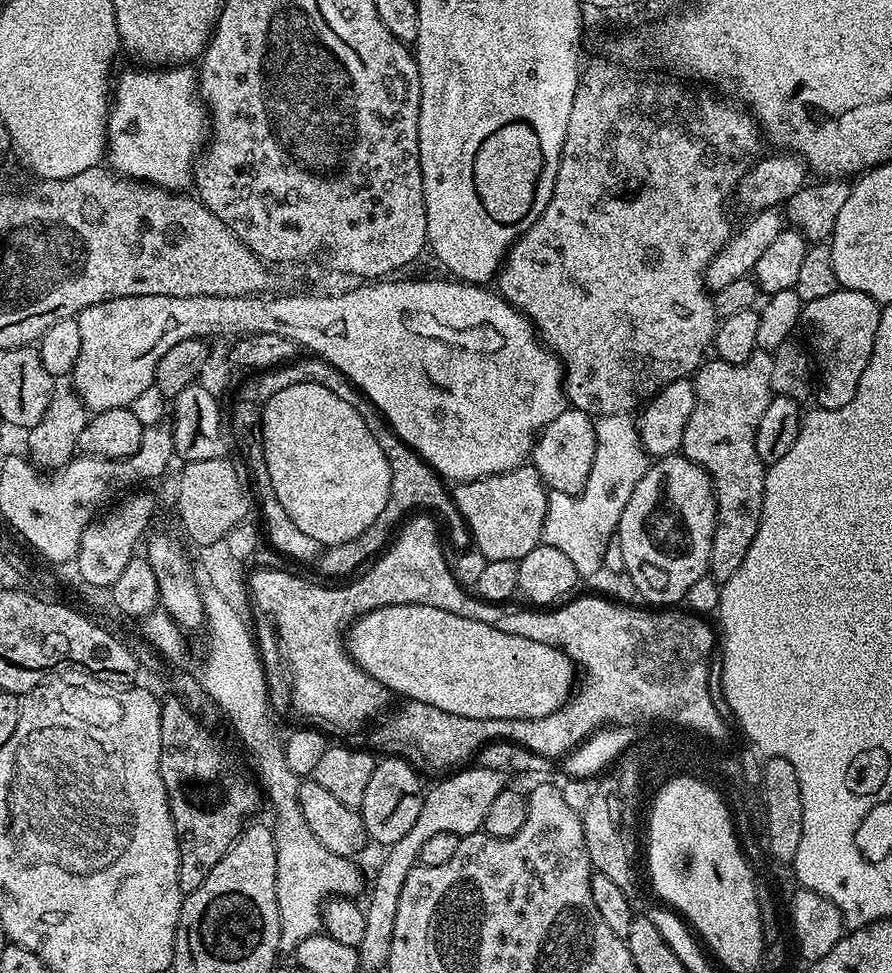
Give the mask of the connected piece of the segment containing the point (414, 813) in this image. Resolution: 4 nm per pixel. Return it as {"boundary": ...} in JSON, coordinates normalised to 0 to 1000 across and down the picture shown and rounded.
{"boundary":[[[430,779],[423,784],[419,795],[415,795],[415,804],[410,804],[410,816],[406,816],[401,831],[418,864],[423,863],[429,869],[436,869],[459,856],[469,842],[476,817],[473,809],[471,810],[470,800],[472,801],[467,790],[455,781]]]}

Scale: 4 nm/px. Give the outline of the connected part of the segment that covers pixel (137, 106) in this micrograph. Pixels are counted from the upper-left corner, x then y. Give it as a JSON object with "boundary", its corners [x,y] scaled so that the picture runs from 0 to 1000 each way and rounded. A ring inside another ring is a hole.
{"boundary":[[[148,68],[145,74],[129,79],[121,109],[119,169],[127,177],[164,189],[175,189],[198,199],[217,189],[217,170],[231,148],[235,123],[224,102],[222,78],[211,68]]]}

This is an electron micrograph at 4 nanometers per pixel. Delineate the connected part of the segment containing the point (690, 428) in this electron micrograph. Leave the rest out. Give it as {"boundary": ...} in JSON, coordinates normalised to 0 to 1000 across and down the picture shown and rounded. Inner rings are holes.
{"boundary":[[[850,360],[841,368],[836,368],[836,372],[814,372],[806,368],[790,369],[778,383],[780,412],[778,421],[774,421],[774,434],[769,434],[765,450],[765,468],[770,473],[777,473],[798,493],[798,503],[803,509],[803,540],[796,561],[794,588],[804,598],[823,594],[827,582],[832,582],[832,577],[836,575],[841,557],[845,557],[845,549],[850,549],[854,532],[859,478],[850,471],[848,447],[850,434],[854,434],[854,425],[859,425],[859,417],[868,406],[863,397],[864,375],[865,363]]]}

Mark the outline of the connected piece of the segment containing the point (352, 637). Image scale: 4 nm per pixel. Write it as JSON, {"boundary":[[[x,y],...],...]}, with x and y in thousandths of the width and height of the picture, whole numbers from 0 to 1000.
{"boundary":[[[429,621],[427,625],[419,625],[409,629],[407,633],[399,634],[388,650],[388,669],[398,682],[410,693],[418,695],[424,702],[439,708],[445,716],[467,719],[471,724],[491,726],[491,730],[513,734],[518,738],[567,738],[568,740],[602,740],[626,732],[643,711],[641,705],[641,688],[643,681],[631,670],[609,660],[594,659],[592,656],[582,655],[581,652],[567,651],[550,641],[533,638],[526,635],[516,635],[503,628],[487,626],[485,623],[464,621]]]}

